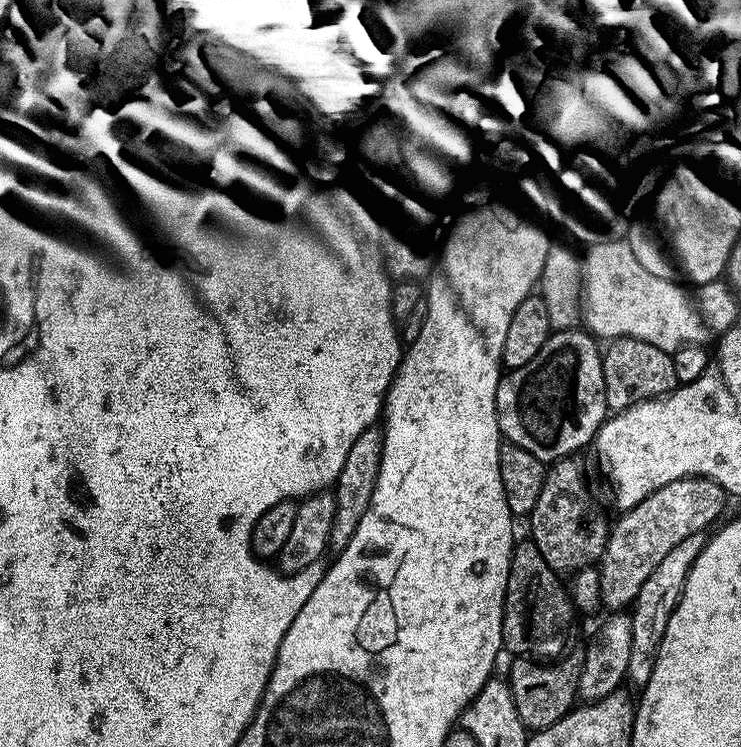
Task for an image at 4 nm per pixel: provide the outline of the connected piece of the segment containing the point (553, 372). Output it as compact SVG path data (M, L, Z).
M580 352L545 355L526 382L500 388L492 403L494 434L544 466L575 457L579 448L589 447L609 428L601 373Z

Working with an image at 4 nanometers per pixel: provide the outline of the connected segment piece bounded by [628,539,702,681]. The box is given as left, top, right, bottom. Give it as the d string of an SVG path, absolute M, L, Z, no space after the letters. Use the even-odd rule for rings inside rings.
M690 539L674 546L674 550L670 550L670 554L666 554L666 558L662 558L662 562L658 562L654 574L650 574L650 578L646 578L646 582L642 582L636 599L630 605L632 657L628 670L631 679L643 681L652 673L656 650L666 634L666 624L670 622L672 611L684 594L684 583L688 577L688 572L691 571L692 564L695 563L701 552L701 545L696 545L696 543L695 539Z

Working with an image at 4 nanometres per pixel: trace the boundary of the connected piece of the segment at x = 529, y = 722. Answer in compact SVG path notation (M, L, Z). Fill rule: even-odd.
M516 658L506 675L506 683L512 692L518 718L522 718L525 729L539 730L554 726L567 712L572 711L578 700L580 664L561 659L559 662L537 662L532 658Z

